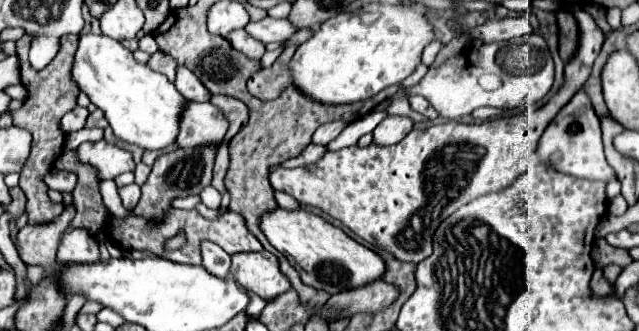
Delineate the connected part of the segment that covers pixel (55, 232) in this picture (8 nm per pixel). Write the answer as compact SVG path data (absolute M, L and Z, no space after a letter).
M67 204L63 214L59 214L51 222L27 224L25 228L21 228L17 234L21 260L27 264L39 264L43 268L55 266L59 240L71 224L71 220L75 218L75 214L75 206Z

